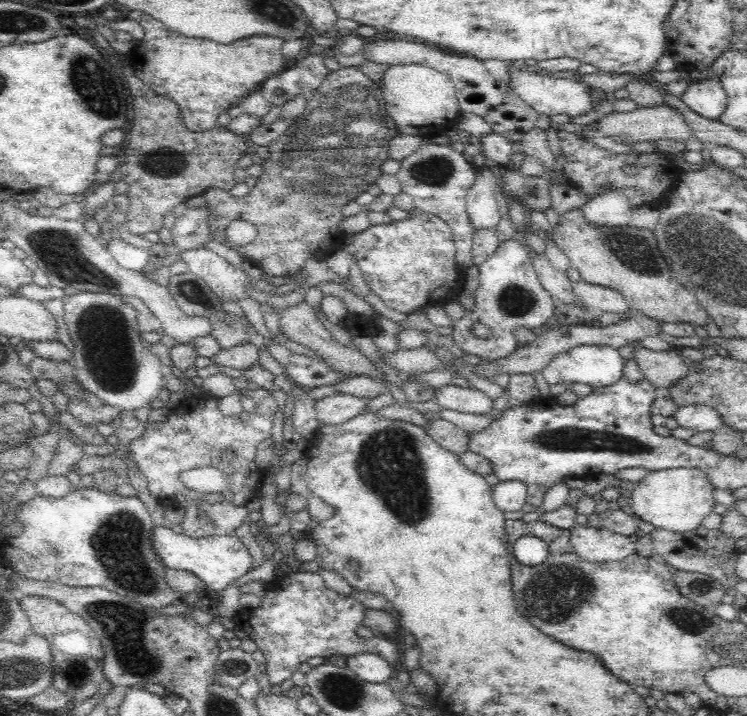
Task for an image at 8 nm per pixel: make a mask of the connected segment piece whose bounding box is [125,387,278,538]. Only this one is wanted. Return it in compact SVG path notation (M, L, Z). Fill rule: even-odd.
M258 387L257 389L242 388L241 395L255 402L252 412L244 409L239 415L224 415L220 411L220 399L214 395L186 396L181 403L168 411L166 421L149 421L142 436L131 440L127 447L132 458L138 464L138 470L148 480L148 490L156 499L170 500L175 508L182 507L186 517L182 522L184 535L191 538L215 535L215 528L206 513L200 511L196 500L206 500L216 504L230 499L234 506L246 505L259 492L263 469L256 467L256 449L260 442L272 436L272 420L278 410L278 404L272 397L272 392ZM231 448L235 457L222 461L220 452ZM210 466L227 474L229 480L229 495L225 493L203 493L186 488L180 480L181 472Z

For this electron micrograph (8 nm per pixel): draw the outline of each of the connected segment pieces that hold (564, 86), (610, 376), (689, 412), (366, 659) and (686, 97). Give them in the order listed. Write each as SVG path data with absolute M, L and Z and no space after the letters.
M519 62L509 63L507 65L510 75L509 88L540 115L547 115L551 118L556 114L568 114L570 117L576 117L589 112L595 106L595 102L593 102L584 82L580 84L580 82L566 80L566 78L550 78L550 76L538 70L533 72L521 70L521 68L518 68Z
M580 344L552 356L548 360L548 364L542 368L541 373L549 385L564 383L569 386L570 383L581 382L593 387L600 387L614 384L620 380L622 368L624 368L624 361L618 353L618 349L608 345Z
M709 404L679 406L673 417L676 418L678 426L689 428L694 433L710 432L723 425L720 415Z
M364 653L346 657L350 668L360 679L373 683L388 683L395 676L395 670L376 654Z
M714 76L688 81L688 88L678 97L684 106L706 119L718 119L726 109L727 93Z

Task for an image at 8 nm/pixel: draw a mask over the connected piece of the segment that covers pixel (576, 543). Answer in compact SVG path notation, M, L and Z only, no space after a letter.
M574 526L570 529L571 544L579 558L587 562L620 562L635 553L631 536L606 528Z

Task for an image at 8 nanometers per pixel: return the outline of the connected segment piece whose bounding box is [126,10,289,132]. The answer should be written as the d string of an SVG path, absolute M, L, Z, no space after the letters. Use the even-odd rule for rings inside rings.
M128 10L126 18L138 22L145 31L145 36L136 42L130 52L129 65L134 70L135 76L157 96L172 100L179 109L183 126L192 132L204 132L216 128L219 125L219 115L234 107L248 94L260 90L266 78L282 73L289 65L281 50L286 42L284 38L251 35L229 44L220 44L209 39L186 37L171 32L160 20L144 12Z

